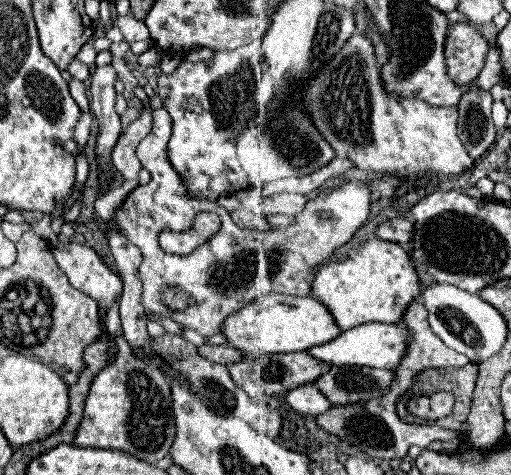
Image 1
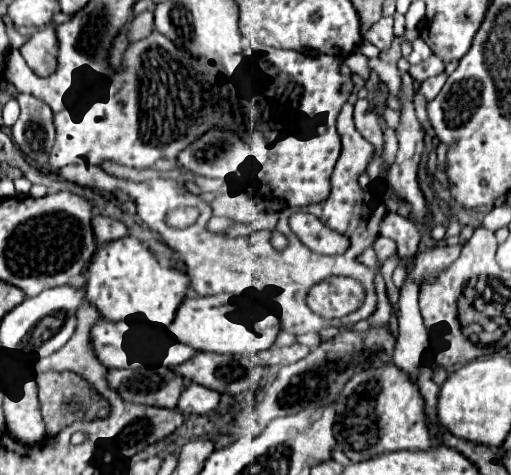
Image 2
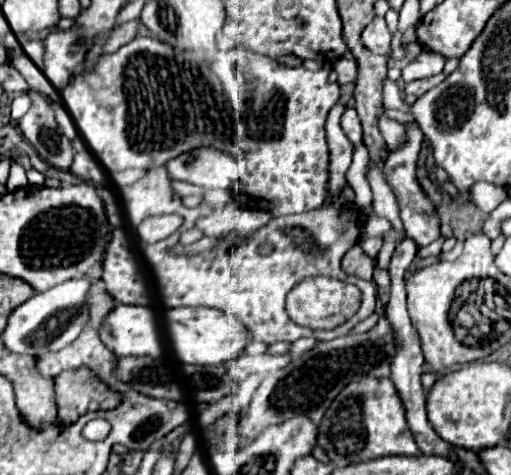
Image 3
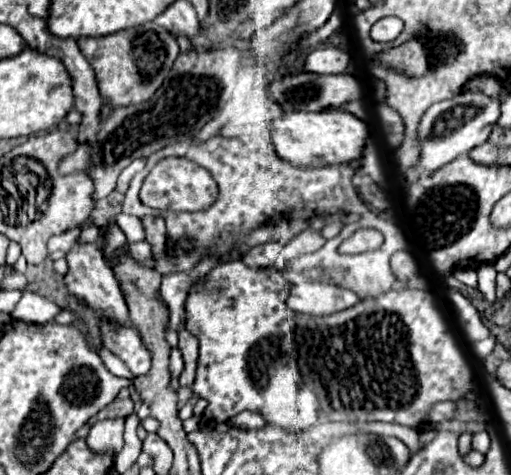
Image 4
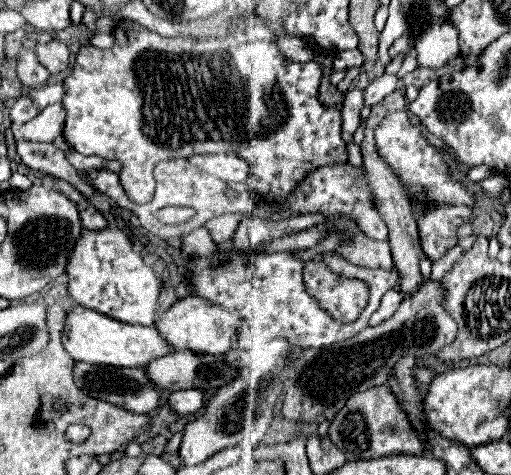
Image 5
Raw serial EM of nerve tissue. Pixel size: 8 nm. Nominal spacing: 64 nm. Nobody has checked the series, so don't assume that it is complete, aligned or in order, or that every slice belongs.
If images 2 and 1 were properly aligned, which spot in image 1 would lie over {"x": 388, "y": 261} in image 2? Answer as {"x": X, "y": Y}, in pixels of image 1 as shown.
{"x": 122, "y": 261}

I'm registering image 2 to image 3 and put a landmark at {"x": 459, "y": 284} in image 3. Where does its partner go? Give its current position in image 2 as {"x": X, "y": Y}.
{"x": 467, "y": 280}

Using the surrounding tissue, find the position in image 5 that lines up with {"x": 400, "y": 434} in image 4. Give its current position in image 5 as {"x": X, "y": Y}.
{"x": 153, "y": 22}

